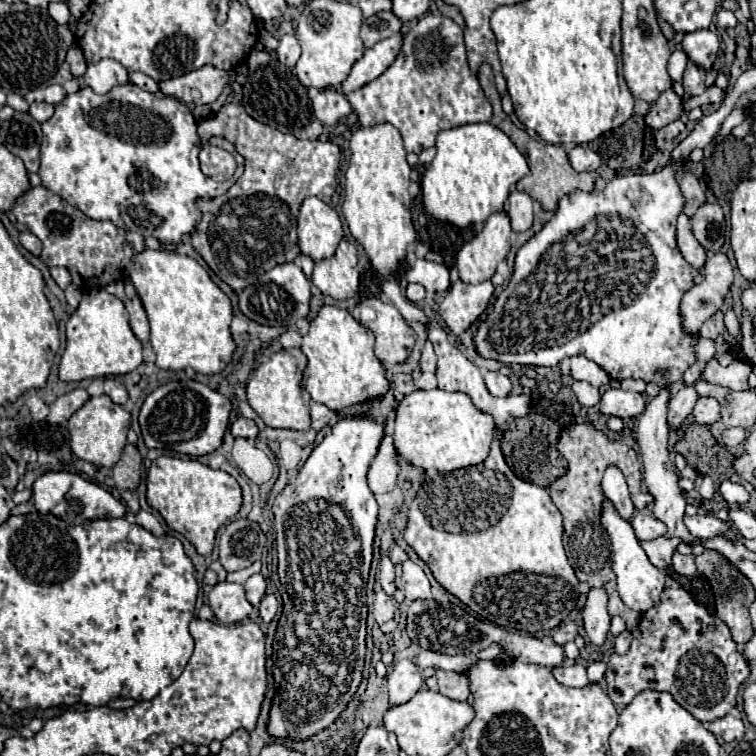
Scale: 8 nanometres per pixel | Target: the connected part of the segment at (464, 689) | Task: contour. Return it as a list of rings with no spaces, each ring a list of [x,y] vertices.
[[[436,671],[436,677],[438,677],[438,687],[440,687],[442,695],[446,695],[454,701],[468,699],[470,689],[468,689],[466,677],[462,677],[460,673],[454,673],[454,671]]]

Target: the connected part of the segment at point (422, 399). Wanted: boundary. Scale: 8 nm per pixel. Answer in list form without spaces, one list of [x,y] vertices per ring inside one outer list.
[[[430,389],[414,391],[402,399],[402,403],[396,407],[392,439],[396,453],[404,461],[420,469],[436,469],[448,473],[482,463],[488,457],[492,433],[494,419],[490,419],[490,415],[482,415],[482,411],[470,403],[468,395]]]

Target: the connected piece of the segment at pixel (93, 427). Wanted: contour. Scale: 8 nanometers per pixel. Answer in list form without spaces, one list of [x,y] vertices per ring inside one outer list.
[[[108,395],[92,397],[68,421],[70,449],[78,459],[84,459],[88,463],[102,465],[102,467],[114,467],[116,461],[120,459],[122,447],[126,445],[128,427],[130,427],[130,413],[126,413],[124,407],[112,403],[112,399]]]

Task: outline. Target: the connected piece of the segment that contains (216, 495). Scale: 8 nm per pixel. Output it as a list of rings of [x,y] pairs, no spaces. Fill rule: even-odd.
[[[164,455],[154,459],[148,469],[146,501],[164,517],[166,525],[184,535],[200,555],[210,555],[214,549],[216,531],[242,507],[242,489],[226,471],[214,471],[194,459]]]

